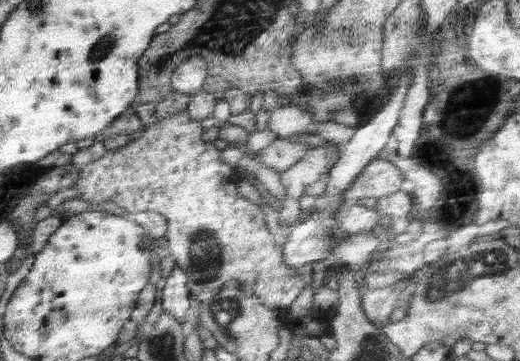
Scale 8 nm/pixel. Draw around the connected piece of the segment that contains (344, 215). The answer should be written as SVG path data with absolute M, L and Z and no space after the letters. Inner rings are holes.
M353 202L352 204L343 204L336 214L336 219L340 222L339 227L341 226L345 233L357 235L357 233L373 231L379 223L379 213L375 209L369 209L369 207Z

